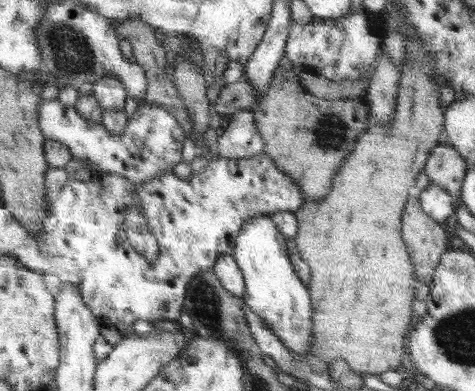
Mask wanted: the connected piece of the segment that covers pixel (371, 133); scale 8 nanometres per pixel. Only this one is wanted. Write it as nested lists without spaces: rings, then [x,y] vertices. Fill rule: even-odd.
[[[412,28],[403,31],[406,39],[404,65],[399,70],[399,88],[396,109],[387,124],[370,124],[358,143],[353,145],[350,155],[343,161],[342,168],[335,176],[331,191],[323,200],[305,201],[294,212],[298,218],[299,231],[294,239],[302,257],[308,264],[313,313],[311,355],[331,362],[344,358],[350,369],[363,375],[382,374],[396,370],[404,355],[404,341],[412,323],[412,301],[414,301],[415,269],[405,241],[400,237],[400,217],[408,200],[417,196],[420,177],[424,177],[425,164],[432,149],[444,145],[447,132],[448,105],[440,97],[440,77],[436,77],[436,64],[440,62],[436,50],[413,32]]]

